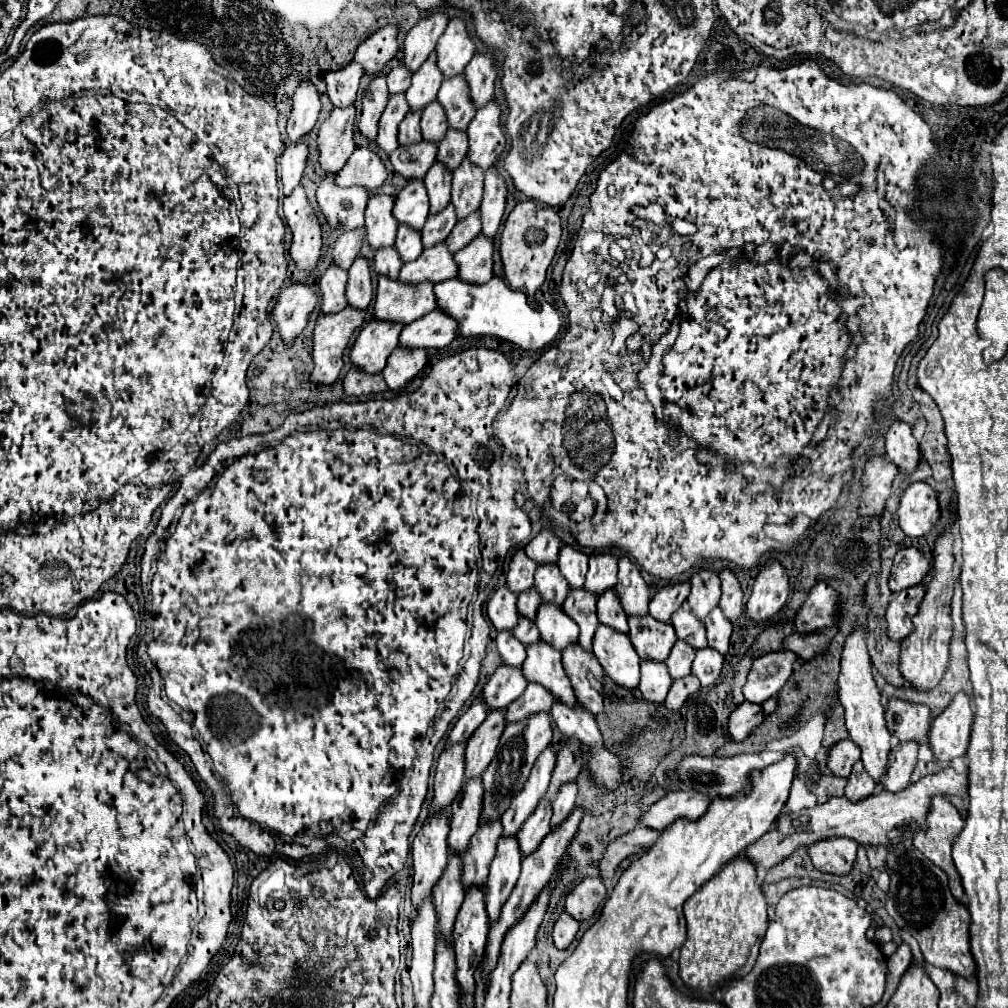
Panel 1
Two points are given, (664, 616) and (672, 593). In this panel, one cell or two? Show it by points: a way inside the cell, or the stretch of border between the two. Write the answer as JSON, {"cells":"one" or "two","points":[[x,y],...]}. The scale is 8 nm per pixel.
{"cells":"one","points":[[669,605]]}

